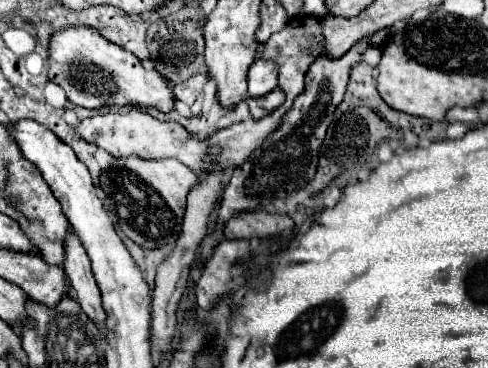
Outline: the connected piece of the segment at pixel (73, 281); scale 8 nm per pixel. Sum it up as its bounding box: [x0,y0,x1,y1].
[62,227,106,333]

